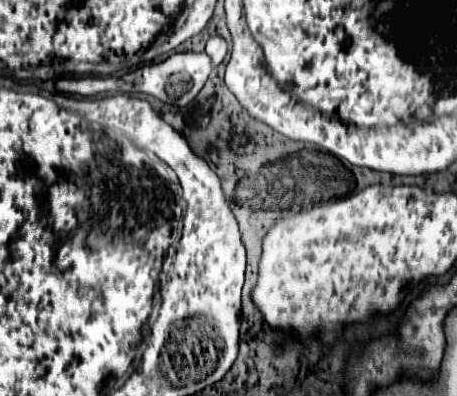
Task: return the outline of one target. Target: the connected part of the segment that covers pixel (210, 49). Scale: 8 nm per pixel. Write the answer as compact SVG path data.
M211 37L211 39L207 41L205 53L211 57L213 67L219 67L221 61L225 59L225 55L227 55L227 43L225 43L221 37Z

